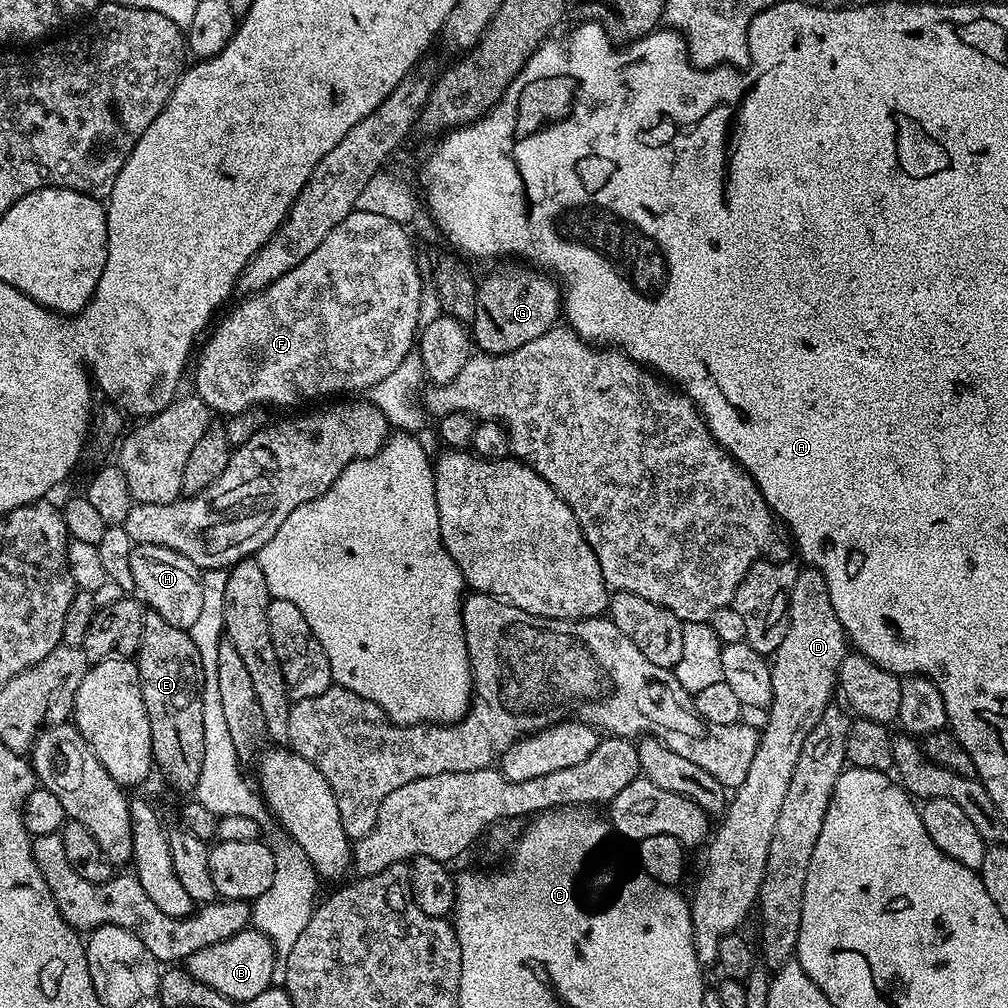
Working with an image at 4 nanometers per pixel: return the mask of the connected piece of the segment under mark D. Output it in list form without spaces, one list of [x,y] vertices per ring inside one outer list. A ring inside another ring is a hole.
[[[801,567],[794,582],[794,590],[788,599],[787,622],[786,638],[782,638],[782,646],[778,646],[770,660],[773,698],[766,709],[768,721],[760,732],[760,745],[754,754],[754,762],[750,764],[750,774],[746,776],[746,782],[742,782],[727,801],[727,811],[722,816],[724,822],[717,832],[715,829],[707,845],[708,861],[705,862],[704,873],[696,884],[696,893],[690,896],[692,927],[696,933],[696,957],[704,966],[717,963],[722,938],[735,933],[740,928],[739,924],[751,912],[753,915],[757,907],[762,878],[766,874],[766,858],[770,854],[770,840],[774,838],[774,826],[777,825],[778,814],[782,810],[782,798],[786,798],[790,778],[794,778],[794,766],[798,766],[798,754],[802,754],[802,746],[806,746],[810,730],[818,726],[818,718],[822,718],[824,711],[829,708],[831,700],[828,699],[832,696],[832,690],[834,694],[837,687],[839,668],[850,652],[850,641],[844,634],[842,622],[838,622],[838,614],[834,614],[826,582],[816,568]]]

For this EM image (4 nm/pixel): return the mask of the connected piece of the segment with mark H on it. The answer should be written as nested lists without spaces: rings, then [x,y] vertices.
[[[137,544],[130,554],[130,571],[134,573],[136,592],[151,611],[162,614],[162,618],[166,618],[170,626],[178,626],[185,630],[192,629],[194,621],[198,619],[198,613],[202,611],[202,582],[200,581],[202,569],[197,564],[190,562],[190,558],[186,558],[181,552],[175,552],[166,546]]]

